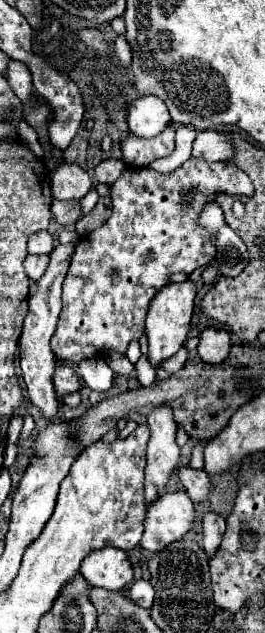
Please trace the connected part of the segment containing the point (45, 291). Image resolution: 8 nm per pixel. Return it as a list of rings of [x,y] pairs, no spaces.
[[[66,244],[66,246],[56,246],[48,256],[50,256],[50,264],[44,272],[44,276],[36,282],[38,290],[36,294],[28,300],[28,316],[24,320],[24,330],[20,336],[20,368],[22,368],[22,376],[26,382],[26,390],[28,390],[28,398],[32,404],[36,404],[44,416],[48,420],[54,420],[56,412],[58,412],[58,400],[56,400],[56,392],[52,386],[52,370],[54,370],[54,360],[56,356],[50,350],[50,338],[56,330],[56,322],[58,322],[58,314],[62,308],[62,282],[64,276],[68,272],[72,254],[76,250],[76,244]]]

